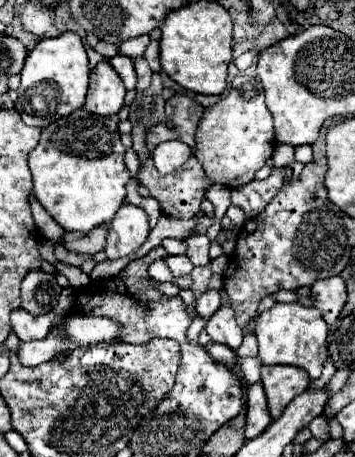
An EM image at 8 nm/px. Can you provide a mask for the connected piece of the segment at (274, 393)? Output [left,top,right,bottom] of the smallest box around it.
[262,366,310,418]

